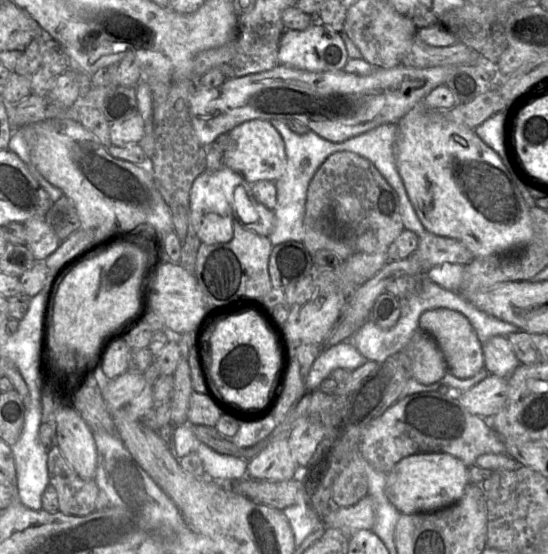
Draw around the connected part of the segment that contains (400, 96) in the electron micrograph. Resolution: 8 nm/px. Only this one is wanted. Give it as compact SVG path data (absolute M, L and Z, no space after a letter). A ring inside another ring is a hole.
M278 64L260 73L227 78L218 87L197 85L189 104L191 124L196 138L205 146L253 119L297 121L324 139L343 142L380 125L397 124L434 88L445 83L447 69L399 64L362 76L343 69L311 72Z

